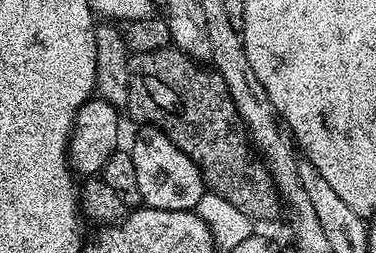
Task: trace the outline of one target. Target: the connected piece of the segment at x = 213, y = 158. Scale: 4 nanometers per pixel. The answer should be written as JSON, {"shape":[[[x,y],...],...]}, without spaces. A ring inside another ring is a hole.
{"shape":[[[173,47],[145,53],[132,53],[128,59],[128,66],[130,67],[130,91],[126,113],[128,112],[134,120],[140,121],[136,123],[141,126],[154,126],[166,135],[166,139],[170,139],[170,143],[174,143],[174,147],[178,147],[178,151],[186,151],[186,155],[190,155],[190,159],[194,159],[194,163],[200,169],[205,186],[211,192],[222,195],[226,203],[234,203],[234,207],[238,207],[238,211],[242,211],[247,217],[260,222],[267,217],[276,217],[279,213],[281,216],[282,202],[274,179],[268,174],[264,160],[253,147],[248,129],[234,107],[234,99],[230,99],[230,91],[222,75],[217,73],[215,68],[203,69],[205,66],[199,60],[188,57]]]}

